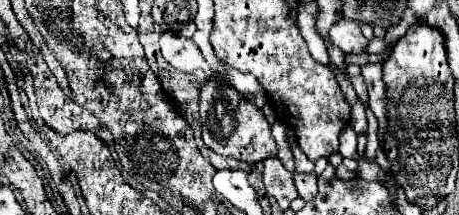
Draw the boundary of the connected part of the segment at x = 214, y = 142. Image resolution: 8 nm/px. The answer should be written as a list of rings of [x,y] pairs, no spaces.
[[[214,73],[206,83],[202,83],[198,99],[202,139],[208,149],[246,163],[258,163],[266,157],[276,155],[276,143],[270,133],[268,119],[252,101],[248,101],[228,83],[226,73]]]

